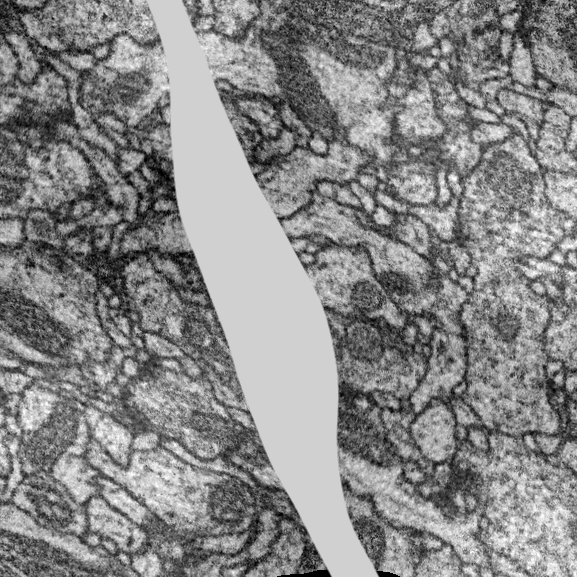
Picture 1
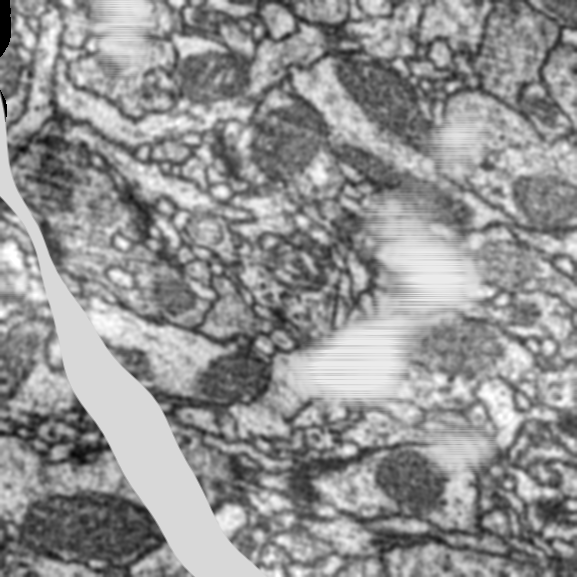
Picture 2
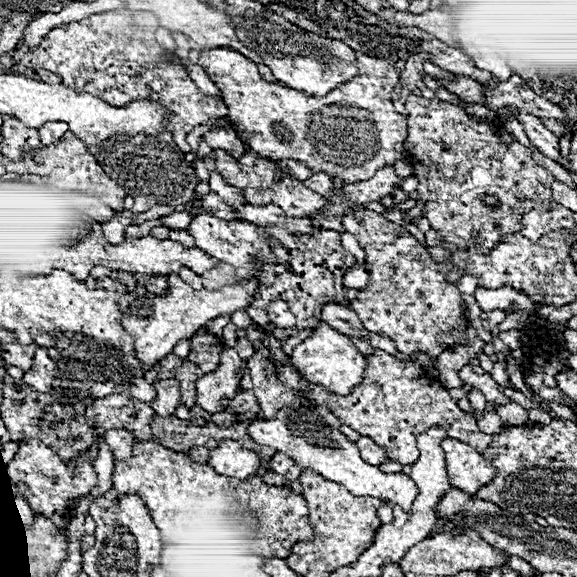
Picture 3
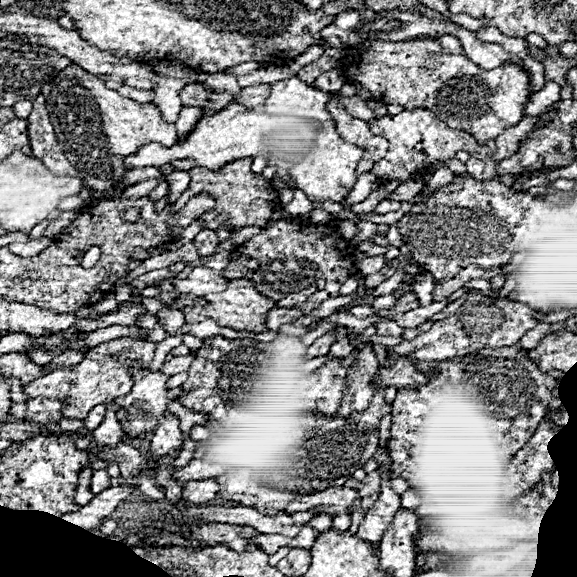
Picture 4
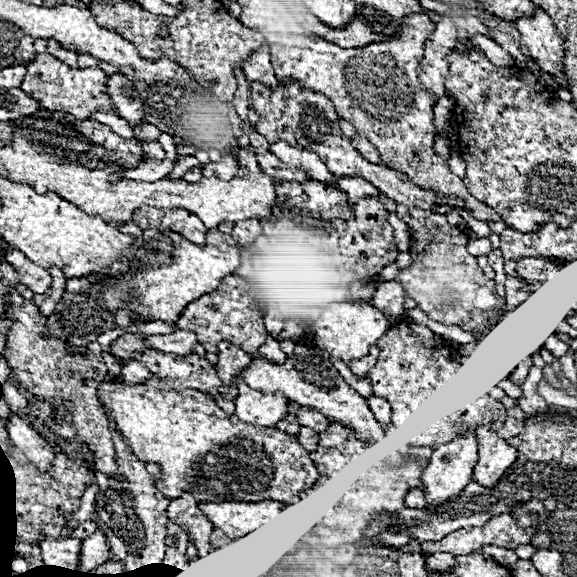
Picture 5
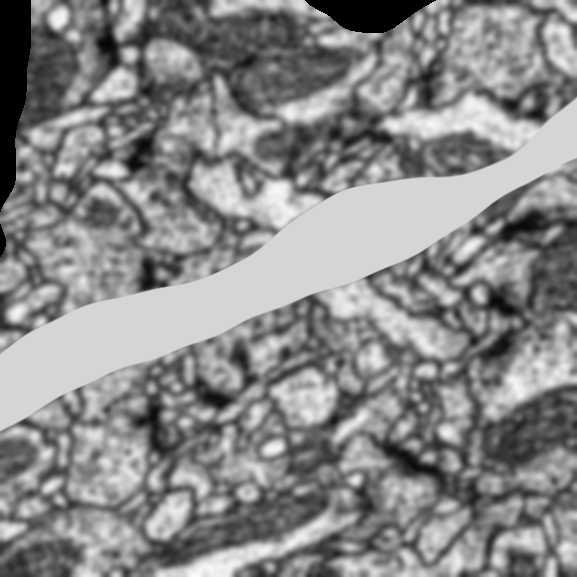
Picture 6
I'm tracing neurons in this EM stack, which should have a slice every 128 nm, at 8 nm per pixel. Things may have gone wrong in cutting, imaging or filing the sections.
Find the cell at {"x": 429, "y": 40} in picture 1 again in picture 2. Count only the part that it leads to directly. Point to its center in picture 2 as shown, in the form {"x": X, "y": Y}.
{"x": 541, "y": 183}

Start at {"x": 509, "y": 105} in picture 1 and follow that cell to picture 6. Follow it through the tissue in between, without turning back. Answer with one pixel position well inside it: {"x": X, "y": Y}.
{"x": 76, "y": 142}

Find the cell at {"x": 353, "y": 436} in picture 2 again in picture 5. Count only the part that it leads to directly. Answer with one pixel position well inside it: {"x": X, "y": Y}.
{"x": 419, "y": 373}

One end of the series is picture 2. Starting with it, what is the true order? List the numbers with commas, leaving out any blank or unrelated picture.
2, 4, 5, 3, 6, 1

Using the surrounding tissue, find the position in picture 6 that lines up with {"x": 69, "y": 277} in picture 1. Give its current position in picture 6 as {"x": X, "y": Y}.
{"x": 489, "y": 374}

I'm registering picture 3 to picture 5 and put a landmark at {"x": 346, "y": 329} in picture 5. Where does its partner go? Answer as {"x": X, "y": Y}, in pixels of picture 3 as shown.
{"x": 317, "y": 369}

